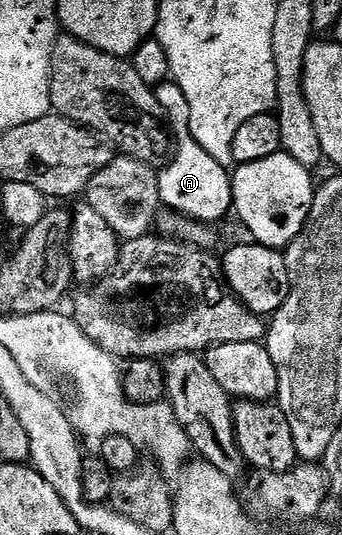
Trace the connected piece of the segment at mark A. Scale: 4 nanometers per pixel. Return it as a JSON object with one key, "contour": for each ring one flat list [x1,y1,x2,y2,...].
{"contour":[[164,82,157,85,155,95,162,113,176,133,175,151,157,173,162,205,170,212,179,212,201,224,216,225,216,220,221,220,228,212,230,215,234,211,230,169,219,166,219,162,215,162,215,158,211,158,211,154,207,154,207,150,203,150,203,146,199,146,199,142,195,142,195,138,189,133,191,106,187,102,187,94,183,94,177,83]]}

